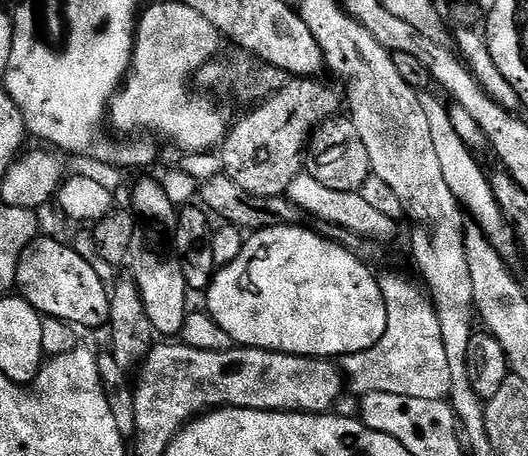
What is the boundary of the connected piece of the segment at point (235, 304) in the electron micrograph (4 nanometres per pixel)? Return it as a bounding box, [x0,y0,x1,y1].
[204,225,388,359]

